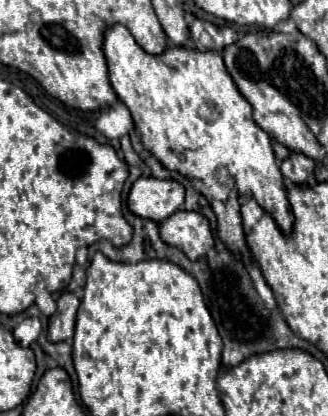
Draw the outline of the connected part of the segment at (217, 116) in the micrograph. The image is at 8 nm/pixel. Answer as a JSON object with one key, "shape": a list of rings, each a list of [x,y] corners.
{"shape":[[[115,24],[105,32],[103,52],[109,66],[111,86],[117,92],[119,100],[131,110],[137,132],[141,134],[143,146],[167,168],[179,172],[189,178],[193,188],[203,194],[217,218],[217,236],[227,250],[237,256],[251,256],[249,246],[245,242],[245,232],[241,224],[241,198],[253,198],[257,204],[271,214],[277,228],[283,234],[291,234],[293,212],[287,200],[285,180],[275,162],[275,154],[271,148],[271,138],[263,132],[253,116],[251,104],[239,94],[235,82],[231,80],[223,56],[219,52],[197,52],[189,48],[167,48],[161,56],[147,54],[131,36],[131,32],[123,24]]]}

